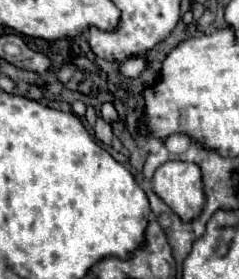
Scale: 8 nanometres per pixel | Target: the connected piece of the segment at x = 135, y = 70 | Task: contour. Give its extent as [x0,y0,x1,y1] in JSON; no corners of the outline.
[119,57,147,79]

